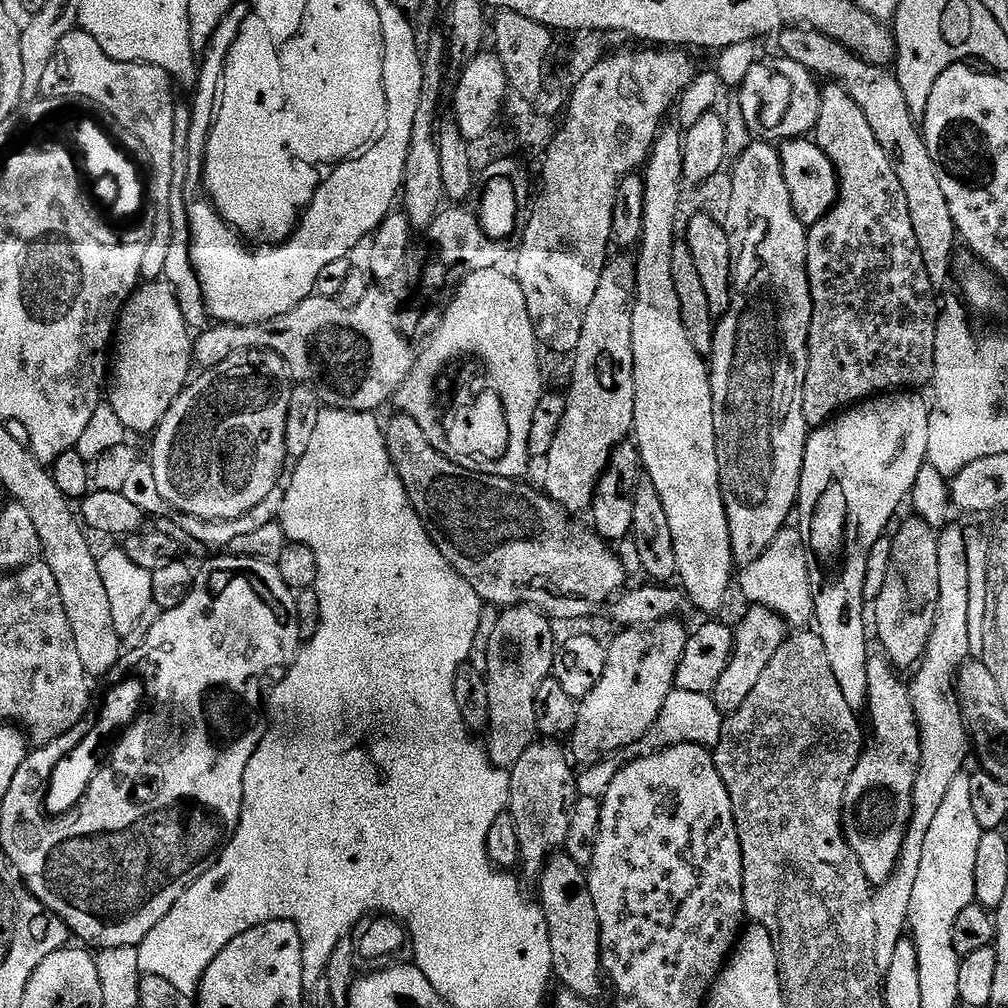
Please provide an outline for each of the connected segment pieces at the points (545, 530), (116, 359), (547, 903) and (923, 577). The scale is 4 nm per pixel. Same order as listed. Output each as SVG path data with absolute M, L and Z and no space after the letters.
M396 414L396 417L394 417L389 424L387 421L386 427L384 428L384 440L388 443L390 462L394 462L398 478L402 478L402 486L406 486L406 494L410 498L414 510L422 518L422 522L434 542L434 546L438 546L442 558L446 558L446 562L450 562L450 566L454 566L454 570L458 570L458 574L462 574L462 578L466 578L466 582L470 582L470 586L474 586L474 590L485 605L495 606L500 610L517 606L527 606L543 612L545 616L552 620L586 620L595 617L597 613L601 611L599 608L602 607L604 603L603 608L613 598L620 596L622 589L625 587L625 585L623 586L623 562L608 549L611 547L609 547L602 537L596 535L591 527L583 528L580 524L571 524L571 522L568 521L571 520L569 513L561 510L543 491L537 490L537 492L535 492L530 485L519 484L516 478L512 476L491 476L490 474L466 470L463 463L452 460L449 456L443 456L426 438L426 434L420 429L418 422L414 422L414 418L403 414Z
M150 280L141 283L125 302L120 310L114 347L110 352L110 383L106 388L106 403L114 410L114 414L118 414L122 426L129 433L155 433L166 410L170 410L173 402L188 387L190 377L193 375L192 368L194 369L193 339L193 329L189 328L186 318L182 318L178 298L174 298L174 286L170 286L167 280Z
M561 850L555 852L547 862L542 865L539 873L540 897L538 903L544 910L546 926L550 934L550 954L552 955L552 970L557 981L561 980L563 987L569 992L578 994L583 1000L595 1001L602 984L602 969L600 967L600 923L598 910L594 906L594 894L590 894L590 882L586 869L578 866L574 858Z
M919 518L911 519L892 536L890 570L874 605L875 639L880 639L883 655L900 670L915 669L924 659L938 610L938 532Z

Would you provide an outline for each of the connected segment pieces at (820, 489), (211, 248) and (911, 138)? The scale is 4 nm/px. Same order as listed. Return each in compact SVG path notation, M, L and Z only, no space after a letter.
M897 390L887 394L871 397L860 401L859 404L835 415L827 424L813 427L808 434L806 442L806 454L802 462L802 478L800 479L800 499L798 501L798 511L804 527L802 529L808 550L810 553L810 567L812 570L812 597L814 598L815 631L820 633L822 642L826 646L826 658L830 658L830 666L834 670L834 678L838 678L838 686L842 686L842 695L846 702L854 710L864 710L868 707L868 687L866 686L866 666L870 649L868 649L868 636L870 640L870 624L864 621L864 591L866 590L866 562L870 562L870 550L874 550L874 542L882 538L889 531L888 523L896 516L896 511L900 508L900 503L907 501L912 495L914 478L918 478L918 470L928 458L928 447L930 446L930 407L929 401L920 397L921 393L916 390Z
M241 6L232 9L222 18L220 29L214 34L206 51L202 56L202 63L198 68L198 79L194 89L196 97L190 100L192 117L190 118L190 166L186 170L186 186L184 197L186 198L186 214L188 215L188 229L192 245L190 246L190 258L194 262L194 270L198 274L198 282L202 282L202 294L206 298L209 317L213 321L222 324L261 324L267 320L273 320L284 314L290 314L302 301L308 300L316 290L318 276L330 262L351 257L351 252L360 243L367 241L372 233L379 228L382 221L393 211L395 202L401 195L404 180L384 180L384 184L376 184L376 160L364 160L357 156L345 160L333 167L332 172L327 173L326 179L316 191L312 204L304 213L297 229L284 241L275 246L257 247L257 252L251 252L249 245L242 242L235 228L232 228L220 217L218 210L208 198L204 190L204 159L206 158L206 146L208 136L212 132L212 125L216 118L218 97L224 78L224 63L228 61L228 52L232 49L233 30L240 28L242 22L246 22L249 9Z
M785 28L779 33L778 41L780 40L779 55L790 62L798 62L798 66L806 66L806 70L810 70L813 74L819 74L821 77L827 78L829 81L840 84L846 92L854 98L854 102L858 102L858 106L862 106L862 114L866 114L866 122L870 122L870 130L874 130L874 134L878 138L878 142L882 142L882 150L886 150L886 154L892 160L892 165L896 168L898 174L898 182L902 182L902 194L906 194L906 206L910 206L910 222L914 222L914 234L918 234L918 250L922 250L922 262L926 262L926 274L930 274L930 282L938 290L944 290L948 284L948 279L952 276L952 255L956 252L956 244L958 248L958 237L956 227L954 226L954 218L950 218L950 205L946 203L946 198L942 191L942 186L938 183L938 170L934 166L934 158L930 158L930 150L924 141L924 133L921 125L918 123L917 117L910 114L910 106L906 106L906 98L902 95L902 86L898 86L895 75L888 68L879 68L873 64L868 64L861 56L853 54L846 46L842 46L834 38L830 38L821 32L815 32L813 28Z

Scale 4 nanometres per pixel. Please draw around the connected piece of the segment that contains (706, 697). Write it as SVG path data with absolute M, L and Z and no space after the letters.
M676 688L666 698L666 706L658 716L658 722L632 745L626 746L615 755L603 756L596 764L587 765L578 776L578 792L580 796L600 800L610 790L610 782L623 770L630 760L640 756L650 756L653 752L663 752L665 748L673 748L679 744L703 744L715 746L720 740L726 716L721 712L715 699L709 693L694 694L694 690Z

